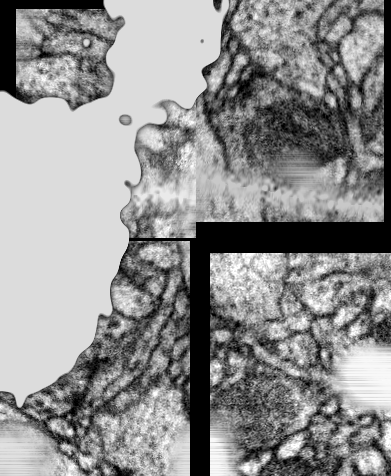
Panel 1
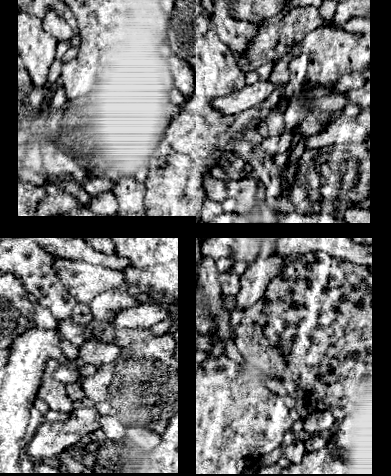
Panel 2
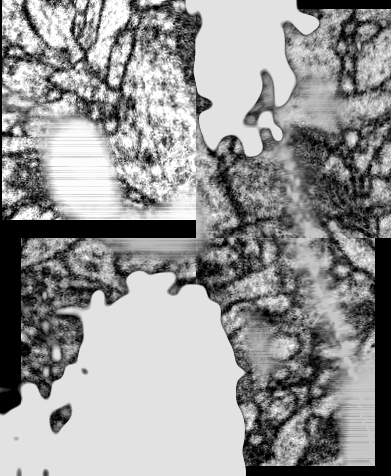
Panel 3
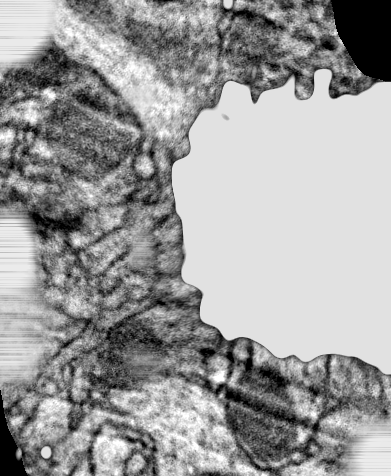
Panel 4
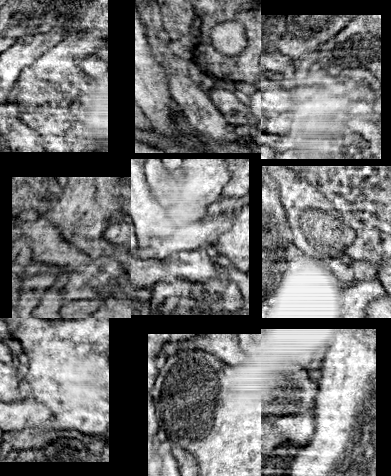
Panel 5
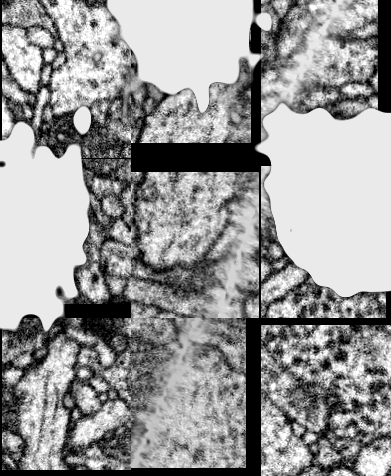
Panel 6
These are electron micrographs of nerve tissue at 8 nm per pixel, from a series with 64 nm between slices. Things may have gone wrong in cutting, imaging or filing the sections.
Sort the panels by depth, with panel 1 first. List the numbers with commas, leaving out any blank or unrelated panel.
1, 2, 6, 4, 3, 5

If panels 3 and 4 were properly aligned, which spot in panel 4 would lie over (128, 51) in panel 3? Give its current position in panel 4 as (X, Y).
(331, 364)

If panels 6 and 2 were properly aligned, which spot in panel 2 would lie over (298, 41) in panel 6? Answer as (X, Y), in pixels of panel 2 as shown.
(281, 56)

